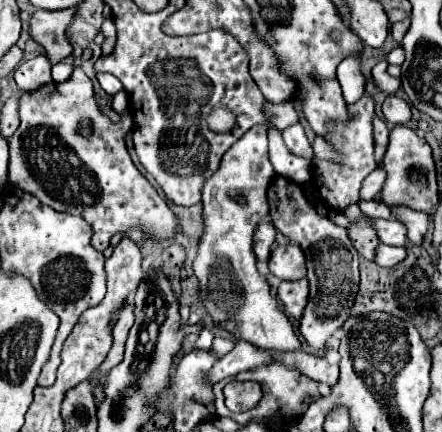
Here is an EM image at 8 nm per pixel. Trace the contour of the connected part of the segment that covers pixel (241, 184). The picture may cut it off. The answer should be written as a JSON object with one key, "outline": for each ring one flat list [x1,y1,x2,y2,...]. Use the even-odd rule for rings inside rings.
{"outline":[[252,127,222,157,220,171,208,179,202,191,204,235,194,261,194,273,200,281,200,299,214,323,234,337,250,341,262,349,300,349,300,341,270,295,270,287,256,269,252,235,258,223,268,215,266,189,274,177,266,145,268,127]]}

